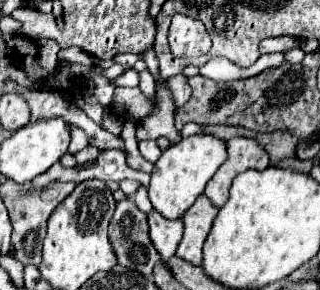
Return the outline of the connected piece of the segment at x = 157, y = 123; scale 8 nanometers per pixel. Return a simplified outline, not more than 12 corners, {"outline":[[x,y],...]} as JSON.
{"outline":[[170,89],[158,95],[158,113],[146,117],[136,129],[136,139],[182,139],[174,127]]}

